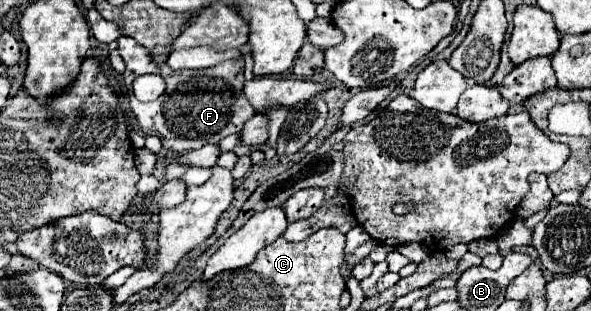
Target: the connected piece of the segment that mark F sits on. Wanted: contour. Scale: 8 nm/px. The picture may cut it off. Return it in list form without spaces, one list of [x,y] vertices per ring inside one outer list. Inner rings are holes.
[[[121,37],[119,39],[119,55],[127,65],[127,87],[131,87],[133,79],[145,73],[157,73],[165,79],[165,93],[153,103],[143,103],[129,93],[131,109],[143,129],[145,135],[155,135],[161,139],[163,147],[173,153],[189,153],[207,143],[219,143],[231,133],[239,133],[243,129],[243,121],[251,119],[255,111],[243,93],[243,61],[225,61],[223,65],[215,65],[211,69],[185,69],[173,71],[167,63],[157,65],[147,49],[143,49],[135,39]]]

